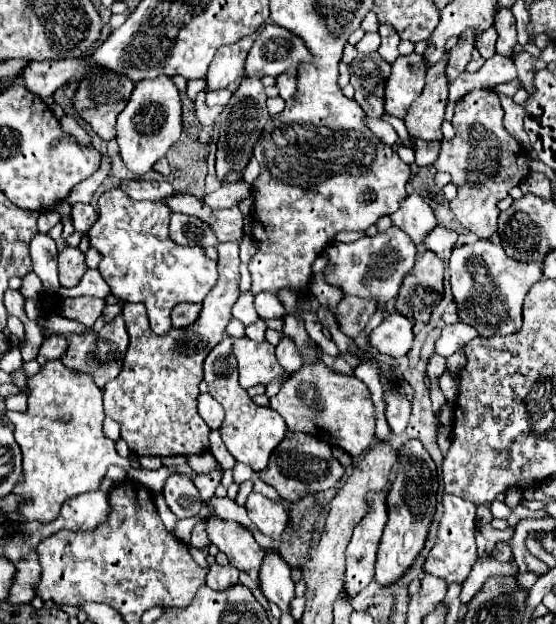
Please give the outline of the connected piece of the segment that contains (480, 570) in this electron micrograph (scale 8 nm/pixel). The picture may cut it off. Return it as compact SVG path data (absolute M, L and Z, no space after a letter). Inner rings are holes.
M483 557L483 559L477 559L477 563L473 565L467 581L463 583L463 591L461 595L467 595L467 601L481 589L481 585L485 583L485 579L489 575L495 575L495 573L501 573L501 575L515 575L517 573L517 567L515 565L507 565L507 563L499 563L491 557Z

